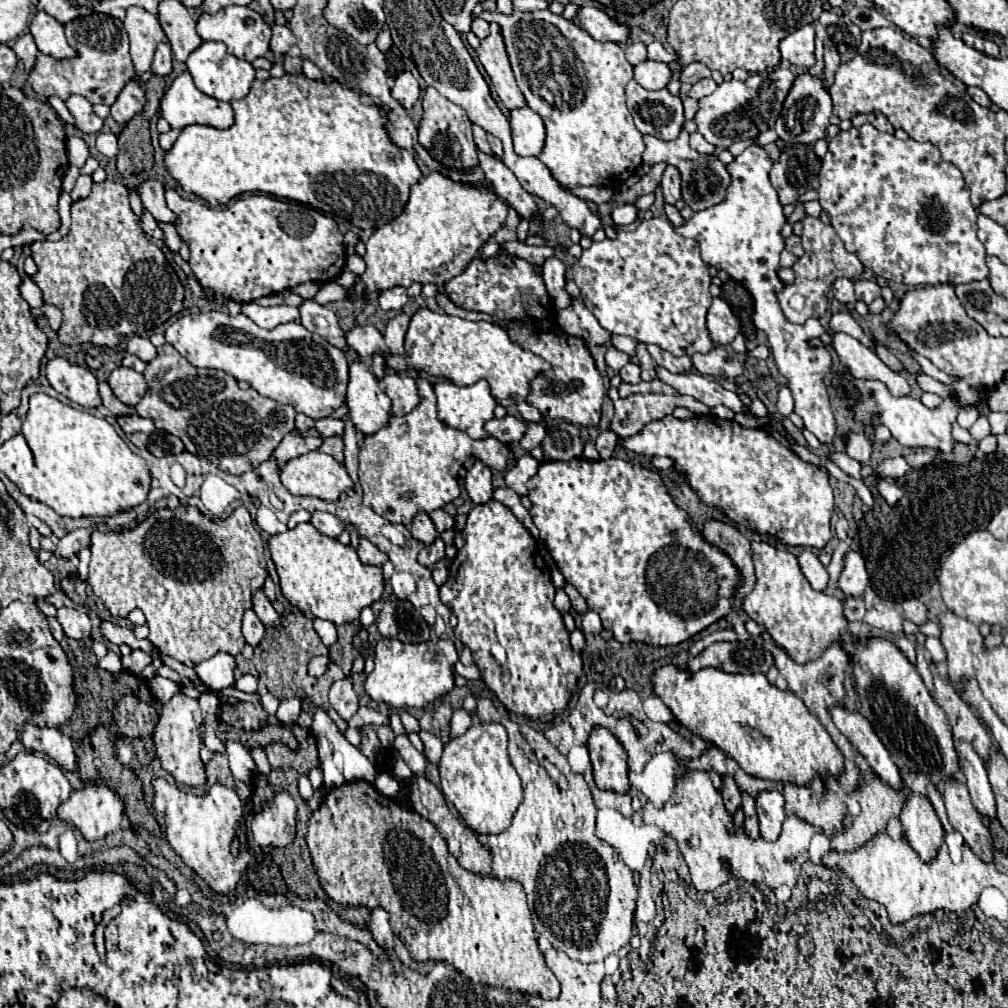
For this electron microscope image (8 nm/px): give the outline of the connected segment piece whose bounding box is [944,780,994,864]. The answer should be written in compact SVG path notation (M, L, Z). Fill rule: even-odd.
M948 780L944 784L944 804L948 810L950 824L954 830L958 830L970 850L982 860L982 862L992 862L994 858L994 846L992 846L992 836L986 824L982 822L982 816L974 808L968 788L960 780Z

